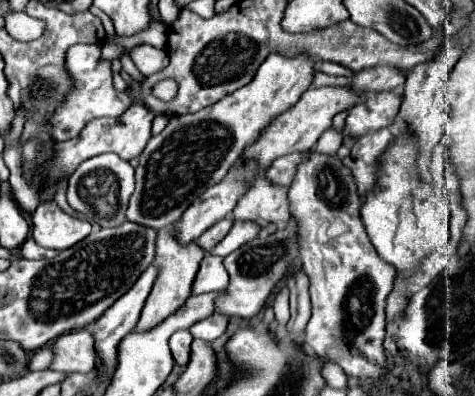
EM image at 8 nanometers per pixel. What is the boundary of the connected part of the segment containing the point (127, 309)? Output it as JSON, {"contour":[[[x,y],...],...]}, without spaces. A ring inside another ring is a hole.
{"contour":[[[150,266],[136,280],[136,284],[122,298],[118,298],[118,302],[114,302],[114,306],[110,306],[110,310],[106,310],[106,314],[102,314],[102,318],[98,318],[98,322],[94,322],[94,326],[90,326],[94,340],[96,340],[98,354],[104,362],[104,366],[102,366],[104,374],[114,372],[118,344],[130,330],[136,328],[136,322],[138,322],[142,306],[152,290],[156,274],[158,274],[158,270],[154,266]]]}

